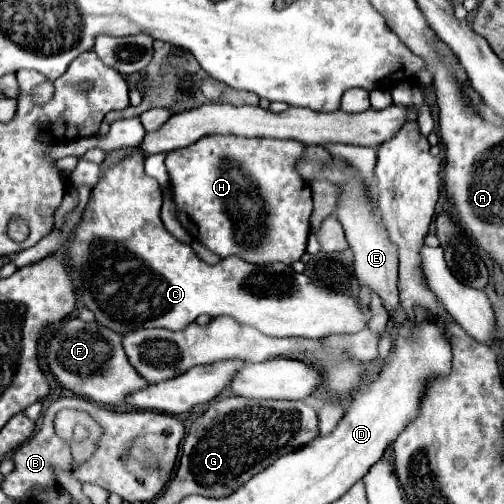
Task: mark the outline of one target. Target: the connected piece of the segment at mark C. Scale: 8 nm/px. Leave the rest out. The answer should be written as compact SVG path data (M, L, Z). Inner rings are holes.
M132 149L130 155L122 157L116 165L102 167L102 175L90 193L82 221L76 225L68 245L68 265L74 271L74 279L82 275L82 295L80 301L96 317L96 323L126 335L142 327L162 327L170 331L180 331L196 321L198 315L206 313L210 317L230 315L240 323L256 327L260 333L270 337L308 337L318 339L322 335L334 333L356 333L366 325L366 317L358 307L358 301L326 287L312 283L308 275L296 273L292 267L282 263L276 265L252 265L240 257L222 259L216 265L204 263L190 245L174 239L160 221L162 191L156 179L144 173L144 157L140 151Z

